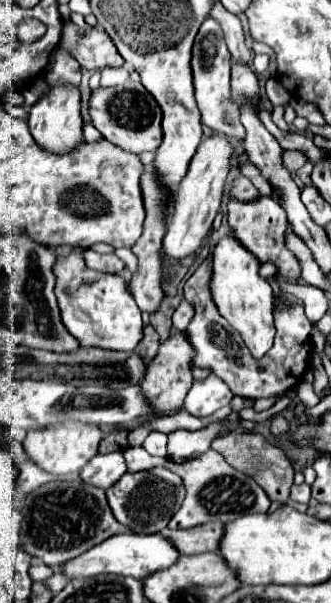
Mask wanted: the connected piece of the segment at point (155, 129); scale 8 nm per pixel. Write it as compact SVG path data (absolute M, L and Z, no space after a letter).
M129 80L129 92L127 86L115 86L109 90L95 90L91 96L89 106L91 122L93 126L125 152L141 154L141 152L155 152L161 144L163 132L161 132L161 108L155 102L155 98L139 84Z

